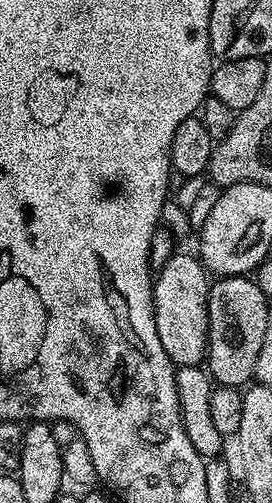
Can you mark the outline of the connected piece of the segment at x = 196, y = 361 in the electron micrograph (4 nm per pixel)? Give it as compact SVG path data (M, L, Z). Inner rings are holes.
M176 252L164 264L162 270L157 271L153 279L156 336L160 336L160 344L175 367L202 366L206 356L206 345L210 343L208 296L212 282L206 267L193 253L191 254Z

